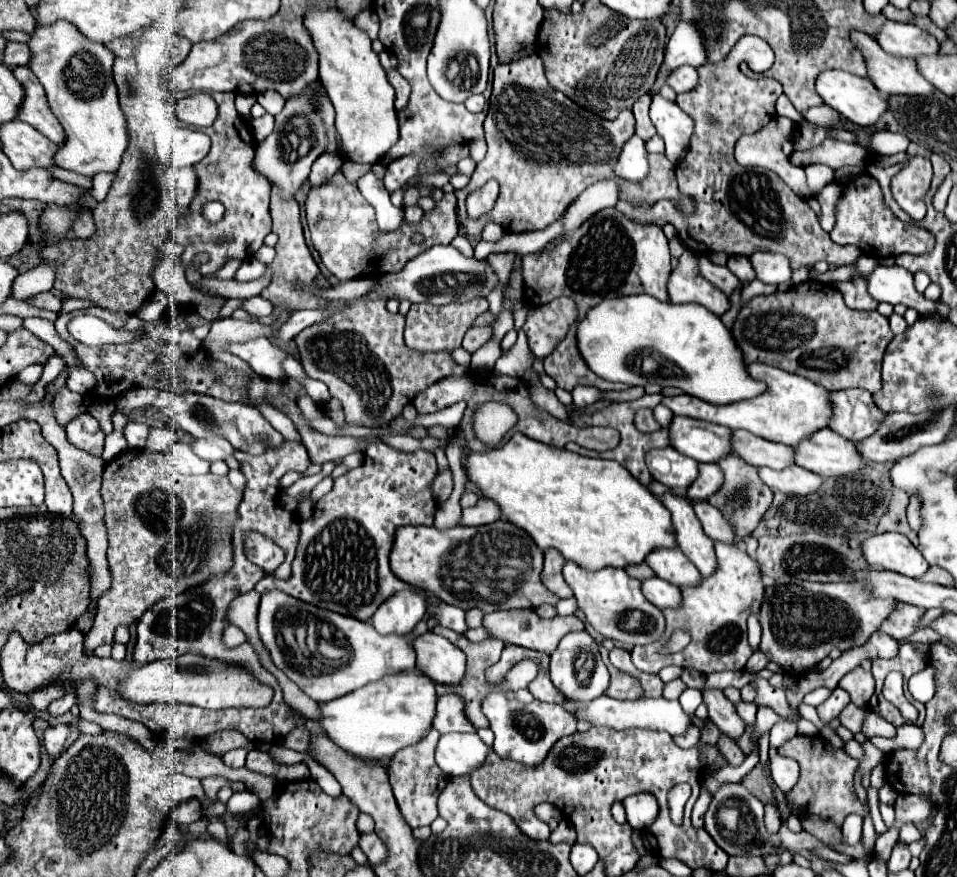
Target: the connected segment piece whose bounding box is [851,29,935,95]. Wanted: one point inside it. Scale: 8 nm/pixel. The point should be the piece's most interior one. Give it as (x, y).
(892, 75)

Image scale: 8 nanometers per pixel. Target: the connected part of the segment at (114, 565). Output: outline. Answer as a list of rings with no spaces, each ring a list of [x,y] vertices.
[[[143,449],[125,451],[105,465],[101,497],[105,503],[105,523],[109,533],[107,561],[111,587],[99,597],[99,613],[83,641],[85,653],[93,653],[103,643],[113,643],[113,631],[117,625],[131,625],[159,599],[183,593],[193,585],[223,575],[231,567],[231,527],[243,493],[229,483],[229,477],[215,473],[181,475],[163,453]]]

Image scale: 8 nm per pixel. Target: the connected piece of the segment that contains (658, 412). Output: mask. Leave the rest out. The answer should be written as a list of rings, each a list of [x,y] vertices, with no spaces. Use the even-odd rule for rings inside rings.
[[[657,405],[657,407],[653,409],[653,415],[655,415],[655,419],[657,419],[657,423],[659,423],[661,427],[667,427],[667,425],[671,423],[671,417],[673,417],[673,413],[671,413],[665,405]]]

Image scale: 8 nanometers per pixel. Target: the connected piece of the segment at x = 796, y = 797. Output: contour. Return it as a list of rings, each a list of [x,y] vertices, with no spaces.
[[[797,735],[785,745],[781,745],[779,755],[791,757],[799,763],[801,775],[797,785],[783,793],[789,811],[797,809],[799,815],[817,815],[821,819],[831,819],[837,827],[843,825],[843,819],[851,813],[863,815],[863,805],[853,795],[853,775],[857,769],[857,759],[849,757],[843,749],[835,749],[825,737],[821,735]]]

